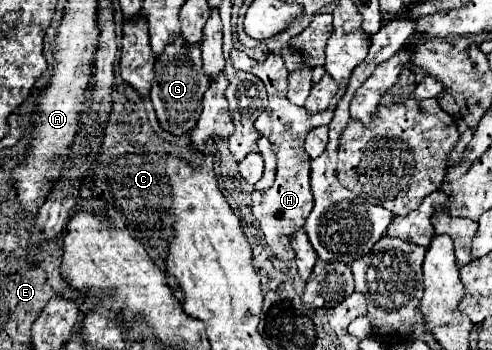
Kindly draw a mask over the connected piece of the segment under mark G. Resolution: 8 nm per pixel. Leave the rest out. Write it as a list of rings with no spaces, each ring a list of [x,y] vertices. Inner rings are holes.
[[[176,39],[166,51],[156,59],[156,83],[150,89],[150,99],[158,117],[158,123],[164,131],[172,135],[186,135],[194,129],[202,109],[202,97],[208,89],[208,79],[202,71],[200,47],[184,45],[184,39]]]

